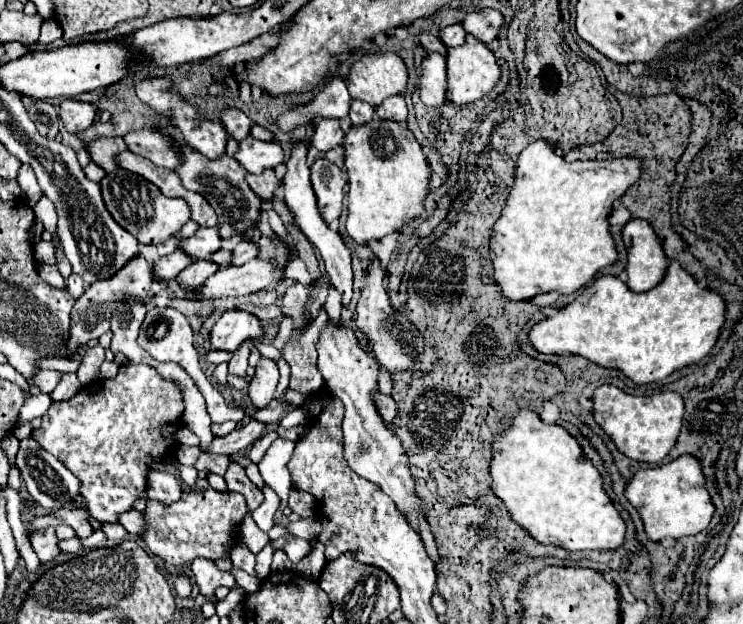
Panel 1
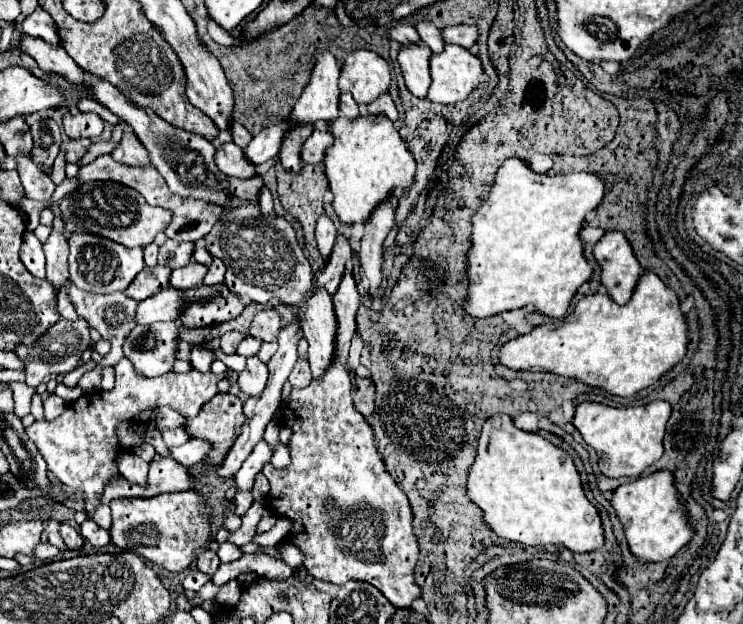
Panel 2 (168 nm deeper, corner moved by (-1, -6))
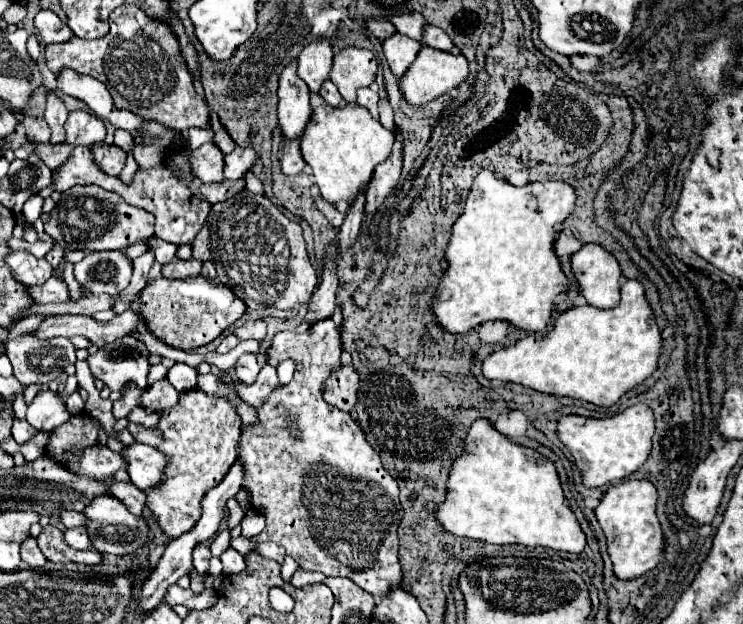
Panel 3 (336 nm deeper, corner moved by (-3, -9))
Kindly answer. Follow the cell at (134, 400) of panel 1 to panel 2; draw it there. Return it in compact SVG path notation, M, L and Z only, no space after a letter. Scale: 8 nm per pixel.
M121 359L115 365L115 387L111 391L97 391L93 395L83 395L77 401L69 403L65 407L65 411L53 419L53 421L37 421L27 429L27 437L37 445L37 449L41 451L43 459L47 461L49 471L63 481L67 487L77 489L83 493L85 497L85 513L89 517L93 517L95 509L101 505L101 495L105 491L105 487L109 485L109 481L115 481L119 477L119 469L117 469L117 457L121 451L121 443L117 437L117 425L123 421L135 421L139 413L149 411L149 409L157 409L157 407L171 407L171 409L179 409L179 413L185 417L195 417L198 415L201 405L205 405L211 400L211 397L217 395L217 381L231 374L232 371L225 372L222 375L215 373L197 373L196 370L191 373L165 373L161 377L149 379L149 377L141 377L133 365L129 365L129 361Z

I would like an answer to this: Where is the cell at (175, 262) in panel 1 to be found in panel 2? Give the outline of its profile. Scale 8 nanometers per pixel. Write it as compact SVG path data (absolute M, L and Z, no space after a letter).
M163 265L145 267L133 279L133 283L127 287L125 293L137 301L143 301L145 297L151 297L153 293L159 293L161 289L169 287L169 273L171 273L171 269L163 267Z

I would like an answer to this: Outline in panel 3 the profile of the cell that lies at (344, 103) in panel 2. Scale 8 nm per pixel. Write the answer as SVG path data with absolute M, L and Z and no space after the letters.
M325 80L325 82L323 82L323 88L319 90L319 94L321 94L321 98L323 98L327 104L331 104L331 106L341 106L341 104L343 104L341 94L339 94L337 88L331 84L331 80Z

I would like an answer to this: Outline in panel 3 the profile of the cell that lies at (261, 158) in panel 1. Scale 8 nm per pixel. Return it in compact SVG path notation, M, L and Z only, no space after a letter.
M207 142L197 150L191 150L191 172L195 172L195 178L203 184L221 182L223 180L223 154L213 144Z

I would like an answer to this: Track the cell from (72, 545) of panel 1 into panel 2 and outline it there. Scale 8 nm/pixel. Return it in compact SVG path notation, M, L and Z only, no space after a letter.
M41 543L41 545L37 545L35 549L37 549L37 551L35 551L35 557L37 557L37 559L43 559L43 561L45 561L45 559L55 559L55 557L61 553L57 547L53 547L53 545L49 545L49 543Z

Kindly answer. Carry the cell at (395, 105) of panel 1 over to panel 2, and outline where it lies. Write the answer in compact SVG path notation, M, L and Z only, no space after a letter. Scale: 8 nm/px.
M387 93L381 95L379 99L375 99L373 103L369 103L367 111L369 111L369 115L385 115L391 121L397 121L399 119L399 111L397 111L393 99Z

